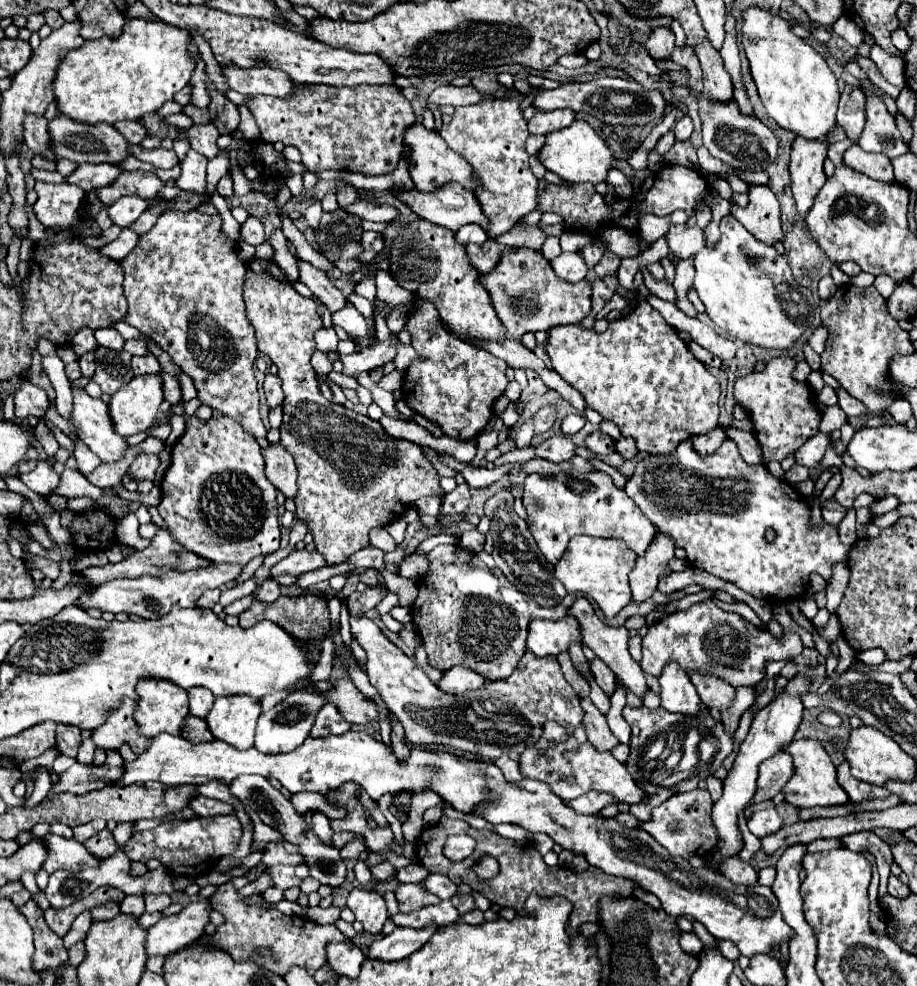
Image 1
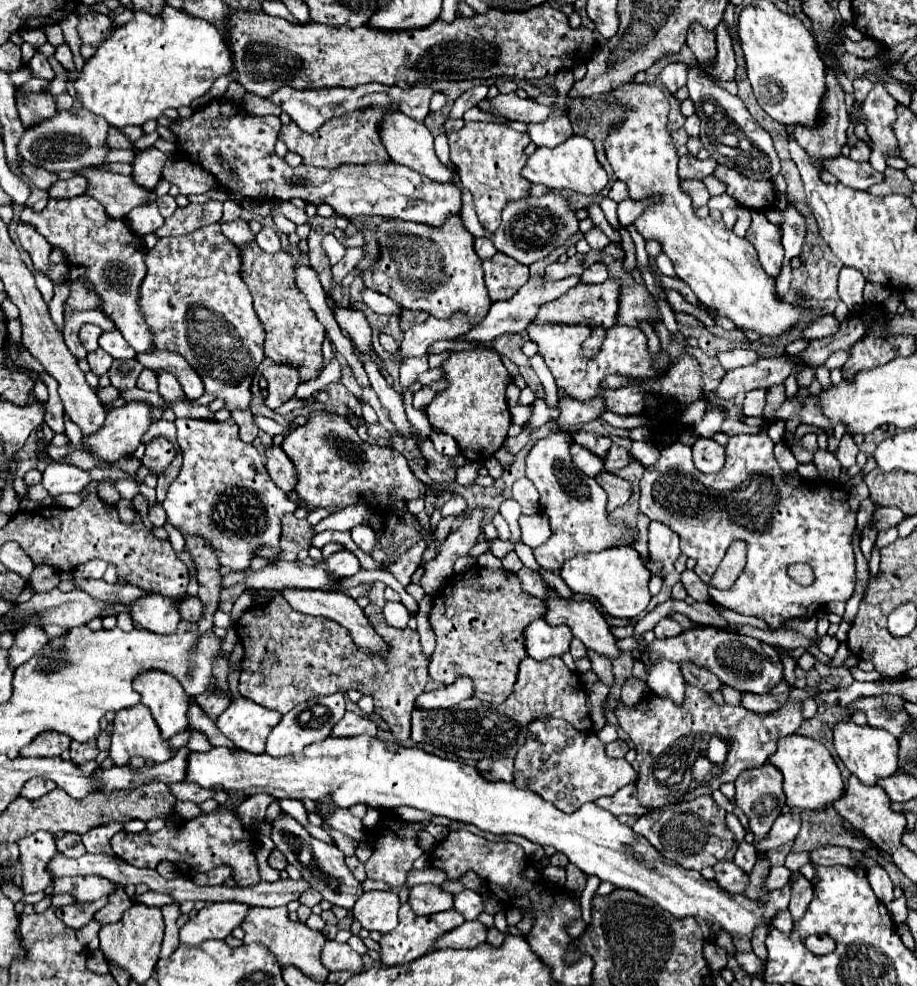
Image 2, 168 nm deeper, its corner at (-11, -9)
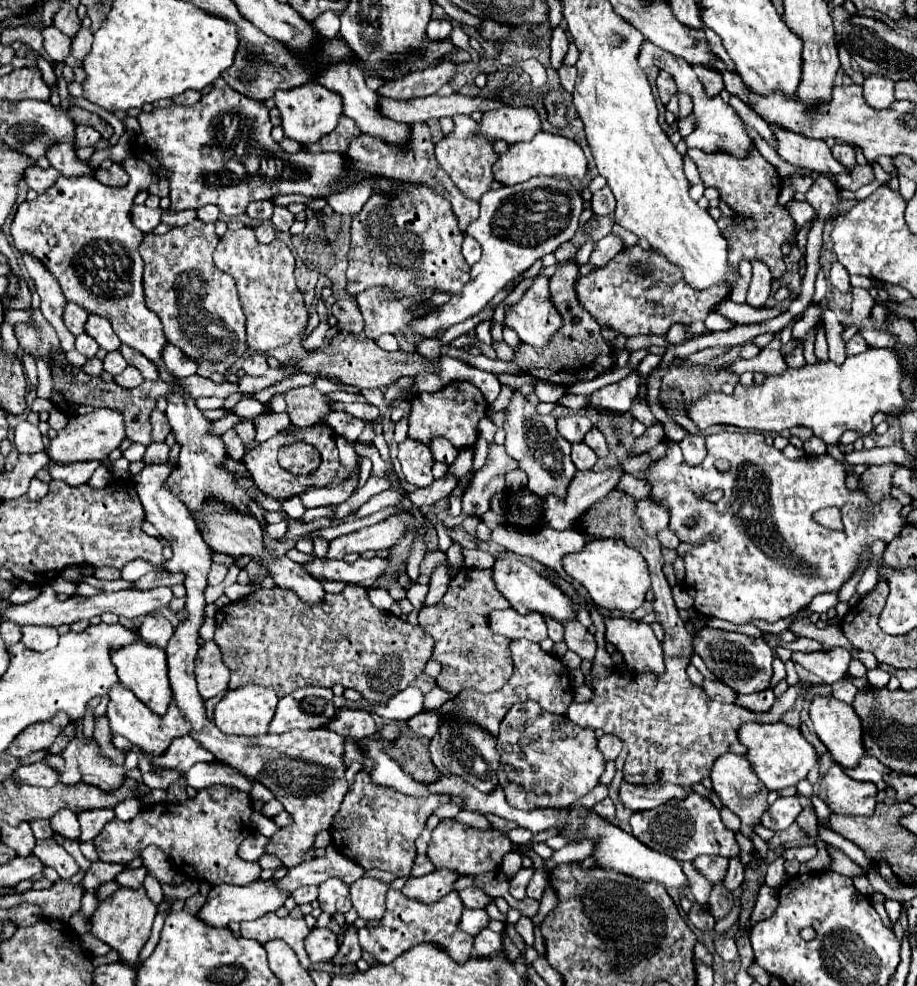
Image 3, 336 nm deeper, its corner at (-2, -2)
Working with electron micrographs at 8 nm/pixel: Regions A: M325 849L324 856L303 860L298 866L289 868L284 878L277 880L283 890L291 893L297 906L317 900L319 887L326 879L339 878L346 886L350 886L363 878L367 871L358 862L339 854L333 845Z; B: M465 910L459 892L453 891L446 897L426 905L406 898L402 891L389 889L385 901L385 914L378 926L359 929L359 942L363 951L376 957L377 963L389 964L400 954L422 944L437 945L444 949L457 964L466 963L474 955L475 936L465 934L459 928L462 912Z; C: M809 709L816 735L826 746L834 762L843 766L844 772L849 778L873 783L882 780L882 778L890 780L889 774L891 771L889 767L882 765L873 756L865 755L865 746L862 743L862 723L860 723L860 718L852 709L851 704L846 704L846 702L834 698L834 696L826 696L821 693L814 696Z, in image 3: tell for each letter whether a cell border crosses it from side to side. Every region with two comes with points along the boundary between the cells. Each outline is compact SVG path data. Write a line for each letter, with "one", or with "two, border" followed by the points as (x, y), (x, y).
A: two, border (318, 887), (314, 884), (302, 885), (291, 893)
B: one
C: two, border (864, 755), (852, 768), (844, 769)

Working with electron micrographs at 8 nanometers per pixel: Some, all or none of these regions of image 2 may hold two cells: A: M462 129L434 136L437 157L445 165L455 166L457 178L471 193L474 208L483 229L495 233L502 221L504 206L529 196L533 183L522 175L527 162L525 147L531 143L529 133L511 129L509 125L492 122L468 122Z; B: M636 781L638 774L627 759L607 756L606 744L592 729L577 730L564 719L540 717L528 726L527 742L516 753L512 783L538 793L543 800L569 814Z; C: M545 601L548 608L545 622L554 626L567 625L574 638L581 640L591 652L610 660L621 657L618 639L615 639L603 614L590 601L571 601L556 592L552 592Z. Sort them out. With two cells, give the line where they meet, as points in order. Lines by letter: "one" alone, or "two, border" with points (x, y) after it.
A: two, border (447, 134), (446, 139), (452, 165)
B: one
C: one

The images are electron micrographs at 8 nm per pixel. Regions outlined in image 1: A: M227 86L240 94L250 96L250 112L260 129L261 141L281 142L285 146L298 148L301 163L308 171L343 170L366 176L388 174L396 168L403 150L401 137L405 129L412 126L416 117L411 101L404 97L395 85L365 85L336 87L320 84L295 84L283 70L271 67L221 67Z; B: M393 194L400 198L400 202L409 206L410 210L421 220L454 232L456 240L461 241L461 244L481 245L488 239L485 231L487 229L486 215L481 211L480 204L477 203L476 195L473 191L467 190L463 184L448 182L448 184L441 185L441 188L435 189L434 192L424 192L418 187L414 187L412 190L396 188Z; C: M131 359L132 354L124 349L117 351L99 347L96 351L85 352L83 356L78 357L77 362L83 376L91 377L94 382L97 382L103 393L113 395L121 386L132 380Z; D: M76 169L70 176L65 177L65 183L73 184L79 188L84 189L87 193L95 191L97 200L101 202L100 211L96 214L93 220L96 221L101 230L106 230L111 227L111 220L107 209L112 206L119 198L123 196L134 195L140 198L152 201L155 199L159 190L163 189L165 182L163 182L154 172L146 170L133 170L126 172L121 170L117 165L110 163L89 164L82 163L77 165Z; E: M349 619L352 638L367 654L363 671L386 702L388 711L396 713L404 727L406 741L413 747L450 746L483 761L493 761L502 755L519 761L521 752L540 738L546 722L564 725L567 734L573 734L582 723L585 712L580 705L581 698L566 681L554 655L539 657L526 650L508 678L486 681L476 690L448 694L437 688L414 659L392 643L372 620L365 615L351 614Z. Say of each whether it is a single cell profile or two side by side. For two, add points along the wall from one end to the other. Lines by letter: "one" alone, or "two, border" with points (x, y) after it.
A: two, border (296, 84), (294, 91), (287, 98), (265, 94), (251, 97)
B: two, border (484, 229), (478, 223), (473, 222), (466, 223), (454, 232)
C: two, border (95, 351), (94, 364), (92, 376)
D: two, border (123, 171), (109, 183), (94, 190)
E: one

